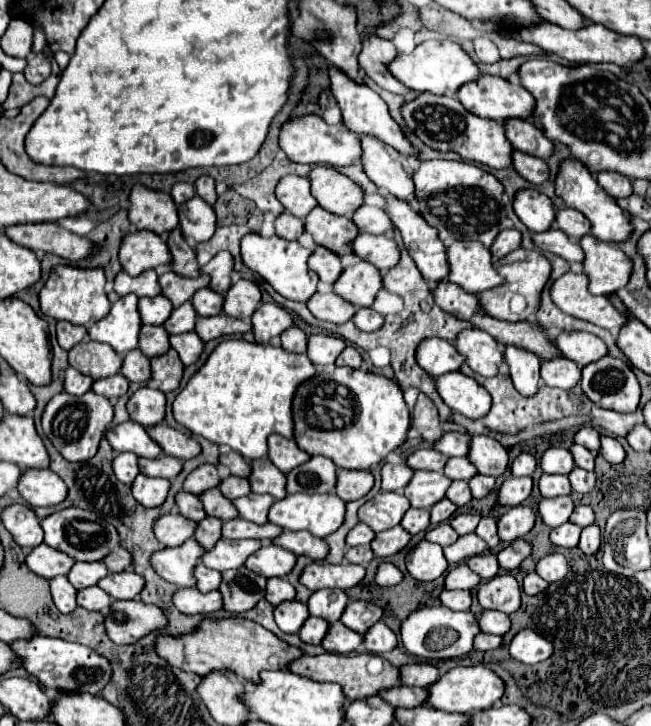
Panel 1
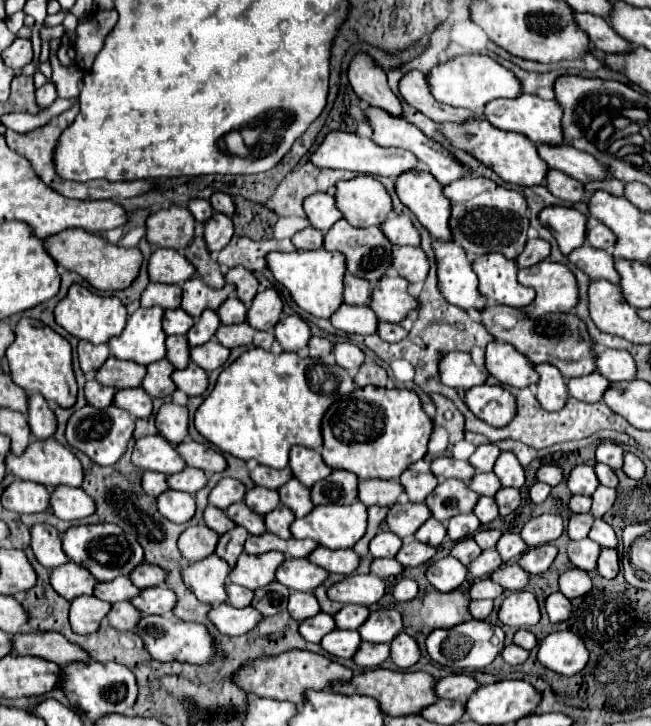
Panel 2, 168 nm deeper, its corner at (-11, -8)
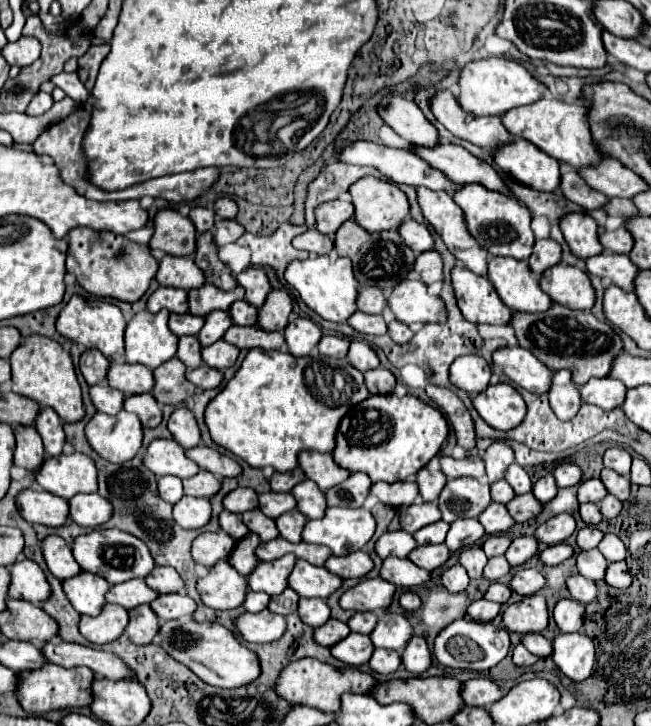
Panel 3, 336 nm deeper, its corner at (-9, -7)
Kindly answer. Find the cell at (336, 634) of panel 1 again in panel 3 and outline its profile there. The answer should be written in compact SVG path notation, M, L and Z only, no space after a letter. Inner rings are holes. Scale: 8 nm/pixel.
M376 649L372 659L368 661L370 669L376 673L382 673L382 675L396 671L400 667L400 663L402 663L400 653L398 651L386 651L386 649Z

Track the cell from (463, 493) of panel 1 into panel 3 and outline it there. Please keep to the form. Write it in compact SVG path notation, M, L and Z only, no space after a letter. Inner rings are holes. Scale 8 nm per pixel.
M490 503L490 507L486 507L482 515L478 515L478 521L482 523L488 535L504 533L514 525L514 519L506 513L506 507L502 503Z

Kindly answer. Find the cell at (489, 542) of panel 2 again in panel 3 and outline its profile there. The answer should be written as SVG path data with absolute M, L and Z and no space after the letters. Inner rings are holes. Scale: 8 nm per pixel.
M490 535L482 543L482 549L484 549L484 553L488 557L494 557L494 555L504 555L508 545L510 545L510 537L506 537L506 535Z

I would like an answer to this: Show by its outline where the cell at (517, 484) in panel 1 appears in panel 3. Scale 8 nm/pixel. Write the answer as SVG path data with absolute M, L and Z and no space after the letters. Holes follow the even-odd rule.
M546 475L546 477L538 479L534 483L534 487L532 487L532 493L534 493L534 497L540 499L540 503L548 503L550 499L554 499L554 495L558 493L558 487L554 483L554 477L552 475Z

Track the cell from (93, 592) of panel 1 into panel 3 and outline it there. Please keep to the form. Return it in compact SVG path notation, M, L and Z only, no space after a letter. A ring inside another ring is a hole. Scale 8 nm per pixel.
M142 605L142 607L136 607L134 611L128 611L128 613L130 613L130 623L126 625L128 639L136 645L152 643L152 639L158 633L158 627L160 627L160 621L154 615L154 611L148 605Z

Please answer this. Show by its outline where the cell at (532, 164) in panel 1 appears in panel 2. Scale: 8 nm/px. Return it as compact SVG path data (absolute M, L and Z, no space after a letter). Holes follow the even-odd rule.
M550 170L548 172L546 186L556 198L562 198L562 200L568 200L568 202L584 202L586 200L584 184L566 176L560 170Z

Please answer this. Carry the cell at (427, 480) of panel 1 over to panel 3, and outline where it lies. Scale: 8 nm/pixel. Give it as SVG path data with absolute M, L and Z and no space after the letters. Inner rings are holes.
M472 477L450 479L438 497L442 521L446 523L464 517L478 517L490 503L490 485L482 485Z

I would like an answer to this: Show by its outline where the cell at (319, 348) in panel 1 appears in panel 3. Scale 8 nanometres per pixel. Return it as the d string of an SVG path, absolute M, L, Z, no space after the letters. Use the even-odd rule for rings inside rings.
M354 339L350 343L348 361L352 363L352 367L358 367L358 371L362 371L362 373L380 365L378 355L372 351L372 347L366 341L360 341L360 339Z

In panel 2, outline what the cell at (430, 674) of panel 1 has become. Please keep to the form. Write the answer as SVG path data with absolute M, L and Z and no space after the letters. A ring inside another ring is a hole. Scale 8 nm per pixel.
M454 674L438 680L436 696L448 698L448 700L468 700L480 686L482 684L468 674Z

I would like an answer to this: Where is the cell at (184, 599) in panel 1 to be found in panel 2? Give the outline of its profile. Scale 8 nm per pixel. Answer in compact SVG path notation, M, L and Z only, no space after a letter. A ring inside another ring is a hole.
M226 602L212 608L208 616L214 622L214 626L226 636L242 636L242 634L254 630L264 620L264 616L252 606L234 608Z

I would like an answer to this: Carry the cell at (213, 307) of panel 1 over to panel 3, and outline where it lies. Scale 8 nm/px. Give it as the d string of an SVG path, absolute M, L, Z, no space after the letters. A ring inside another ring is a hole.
M234 301L228 309L228 315L236 325L254 325L256 323L256 307L252 307L246 301Z

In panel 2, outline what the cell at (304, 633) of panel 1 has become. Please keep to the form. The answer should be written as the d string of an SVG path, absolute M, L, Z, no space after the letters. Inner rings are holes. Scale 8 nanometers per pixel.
M336 630L336 632L330 632L328 636L324 636L322 640L322 648L336 656L336 658L344 658L344 660L350 660L354 658L354 654L358 652L358 646L360 646L362 638L358 632L344 632L344 630Z

